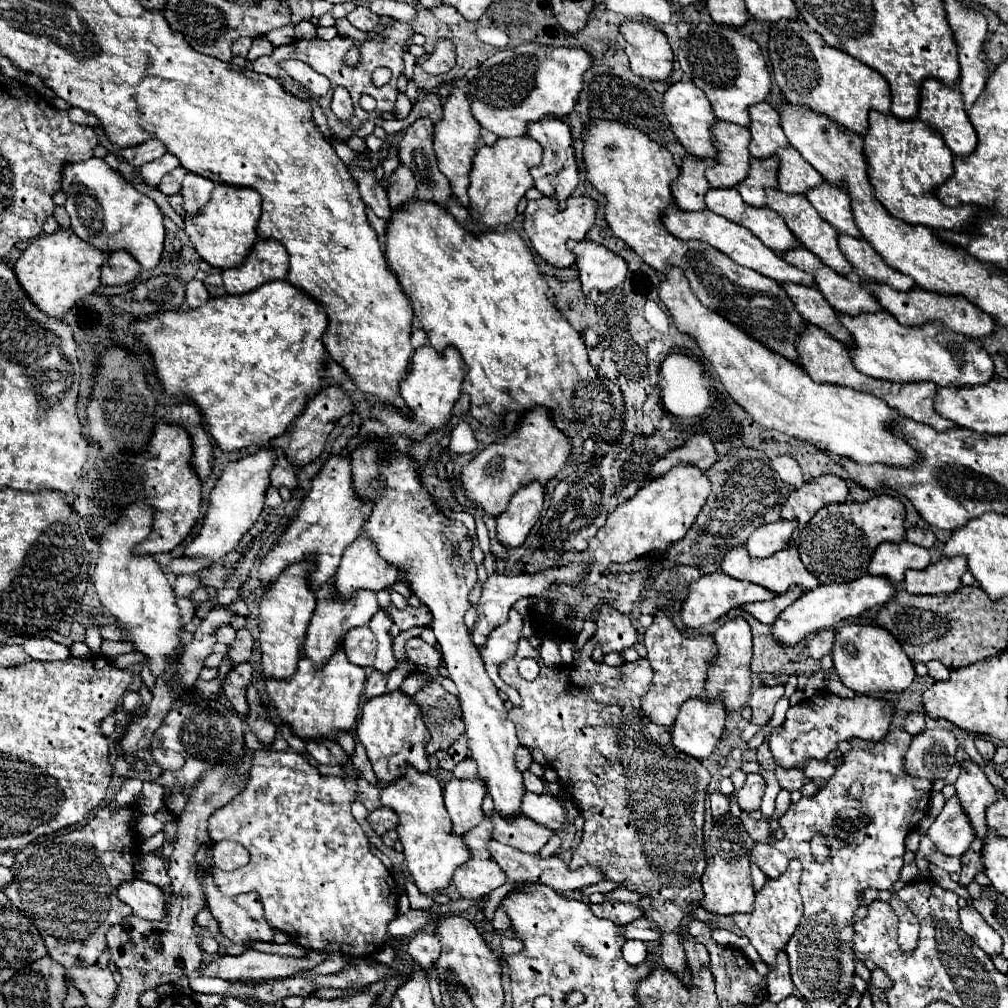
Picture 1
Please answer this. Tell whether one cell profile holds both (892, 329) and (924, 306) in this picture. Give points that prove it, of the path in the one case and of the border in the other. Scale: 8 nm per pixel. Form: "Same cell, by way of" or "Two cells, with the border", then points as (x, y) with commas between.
Two cells, with the border (884, 310), (888, 310), (891, 315), (894, 315), (901, 325), (920, 327), (927, 323), (938, 321), (955, 333), (981, 341)

